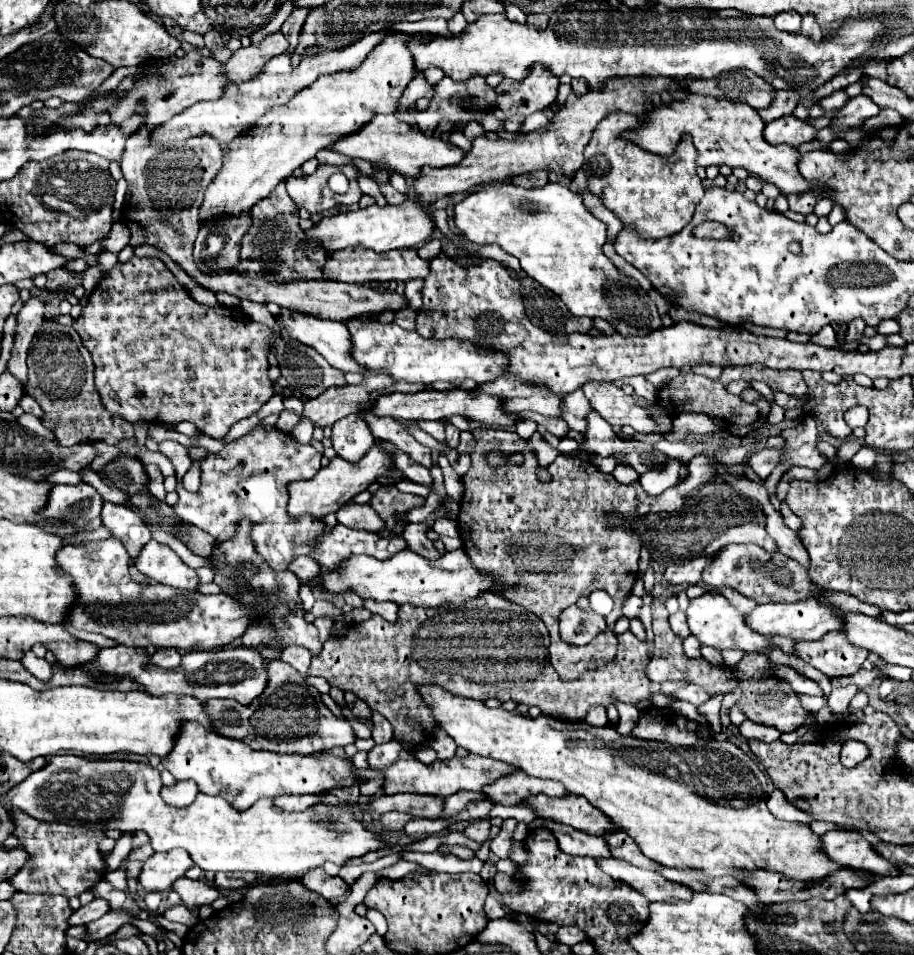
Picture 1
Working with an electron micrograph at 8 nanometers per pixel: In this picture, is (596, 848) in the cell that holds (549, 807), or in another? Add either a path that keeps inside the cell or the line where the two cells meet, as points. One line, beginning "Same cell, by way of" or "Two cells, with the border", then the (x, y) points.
Two cells, with the border (537, 817), (555, 820), (559, 823), (570, 825), (571, 827), (577, 828), (579, 831), (586, 832), (587, 835), (602, 837)

